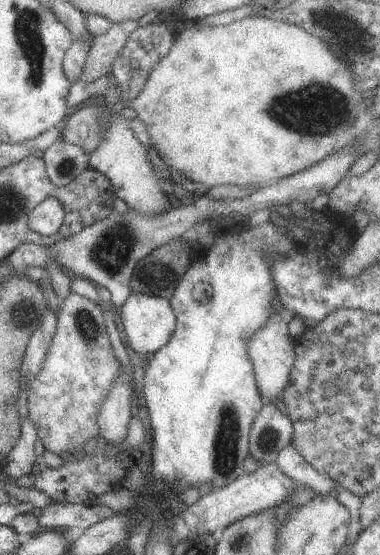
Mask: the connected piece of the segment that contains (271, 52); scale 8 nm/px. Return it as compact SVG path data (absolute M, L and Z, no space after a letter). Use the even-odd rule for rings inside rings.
M246 16L242 20L230 22L225 26L207 26L198 23L192 28L180 30L173 36L173 42L168 53L152 66L148 72L141 92L134 98L124 102L124 106L132 109L137 118L146 127L148 147L153 149L167 168L172 168L192 183L200 183L210 189L214 186L233 185L238 188L264 188L270 184L288 177L293 173L305 170L334 152L335 141L342 134L353 134L353 126L360 108L357 106L357 94L353 90L353 73L341 62L332 49L328 49L317 37L311 36L292 24L266 19L265 17Z

